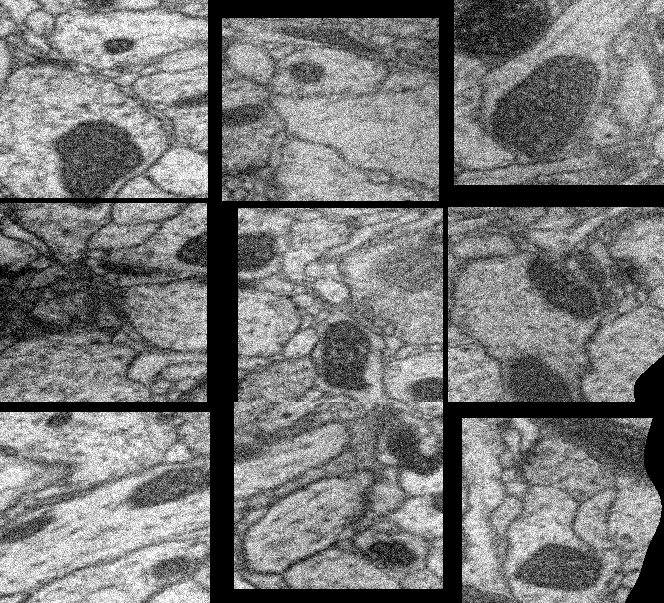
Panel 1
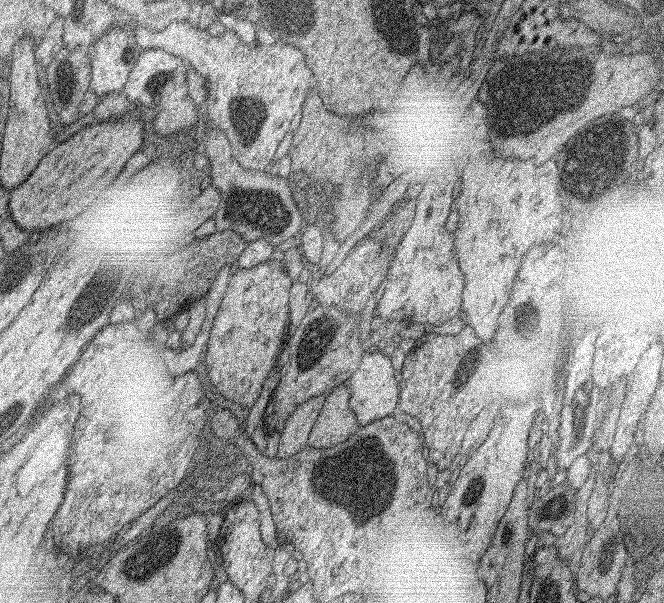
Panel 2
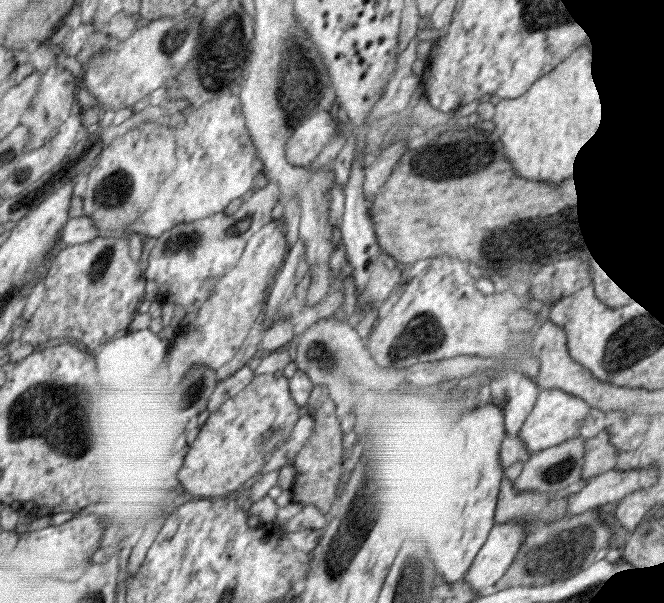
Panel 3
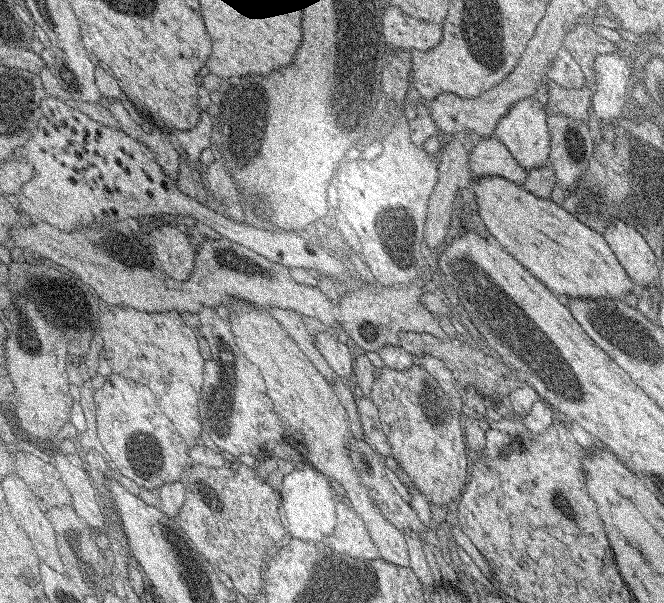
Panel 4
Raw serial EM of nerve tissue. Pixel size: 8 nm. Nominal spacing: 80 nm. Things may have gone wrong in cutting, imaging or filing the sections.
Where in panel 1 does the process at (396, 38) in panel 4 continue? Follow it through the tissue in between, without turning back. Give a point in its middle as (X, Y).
(589, 526)

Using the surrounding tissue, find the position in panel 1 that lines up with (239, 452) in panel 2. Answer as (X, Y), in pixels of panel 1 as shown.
(76, 288)

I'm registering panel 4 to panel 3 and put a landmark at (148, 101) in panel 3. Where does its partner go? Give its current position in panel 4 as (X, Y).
(70, 387)

